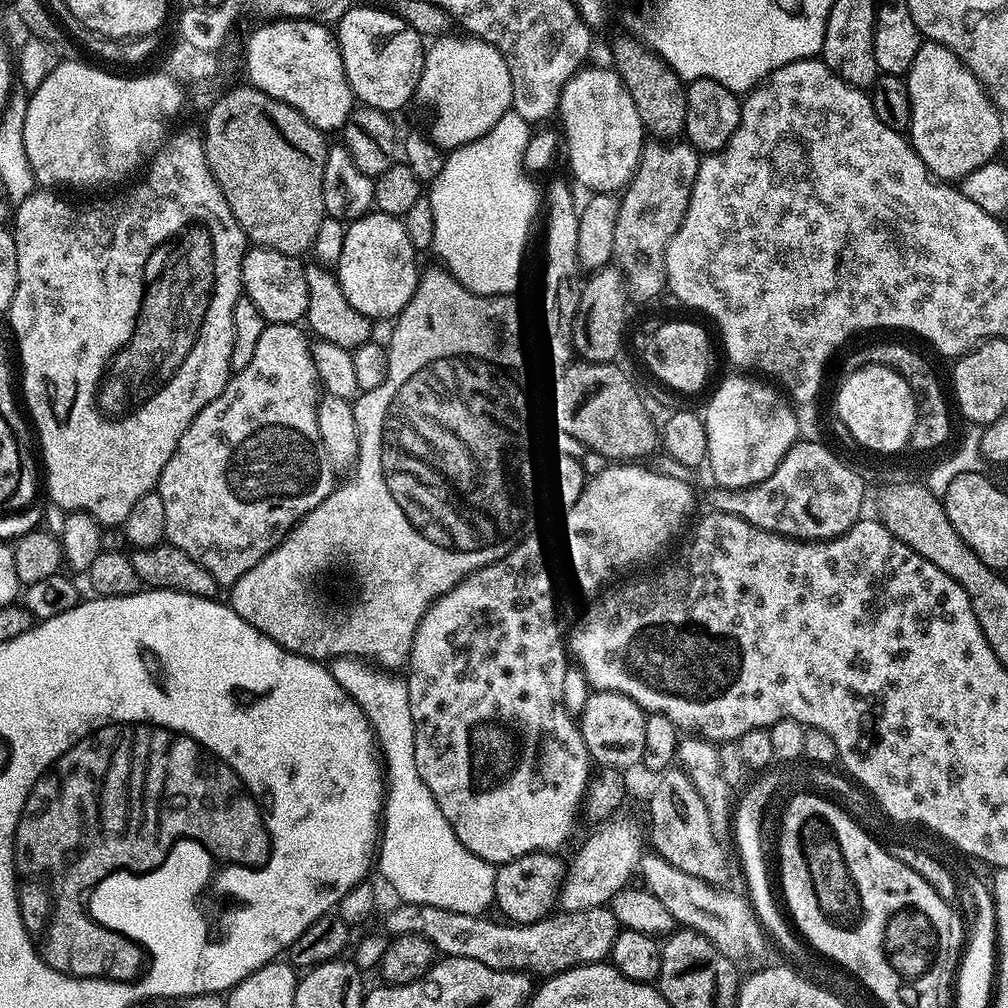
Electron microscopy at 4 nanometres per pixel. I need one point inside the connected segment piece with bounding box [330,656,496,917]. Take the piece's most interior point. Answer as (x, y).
(420, 857)

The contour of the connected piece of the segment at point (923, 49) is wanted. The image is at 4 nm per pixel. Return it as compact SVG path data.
M921 43L918 54L914 54L914 62L906 73L906 83L912 111L910 143L937 181L959 182L982 165L991 164L997 159L996 151L1004 140L1004 124L1000 121L1002 113L980 79L946 46Z

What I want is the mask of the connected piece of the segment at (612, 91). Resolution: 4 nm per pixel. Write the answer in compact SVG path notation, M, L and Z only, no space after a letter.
M586 66L576 72L563 87L557 113L566 138L573 179L593 193L623 191L636 172L646 143L646 129L615 69Z

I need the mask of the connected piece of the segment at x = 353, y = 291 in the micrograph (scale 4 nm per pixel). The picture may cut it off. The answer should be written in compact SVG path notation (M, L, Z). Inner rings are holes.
M372 210L368 215L351 221L344 234L342 254L334 265L334 271L342 286L342 294L346 294L346 302L373 322L391 321L399 316L406 302L410 302L418 279L418 249L406 234L403 219Z

